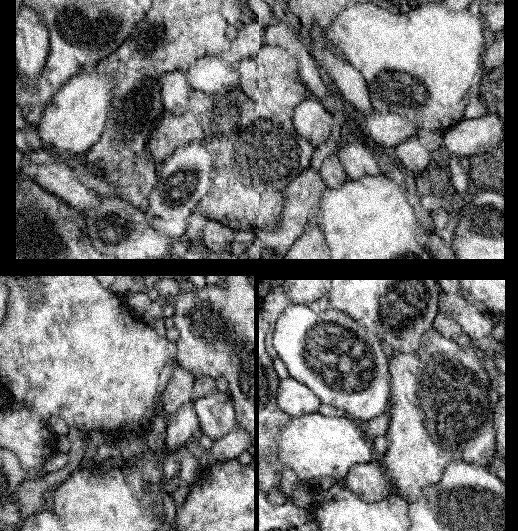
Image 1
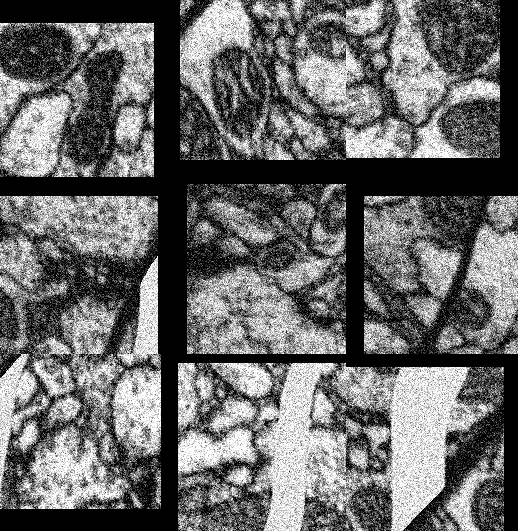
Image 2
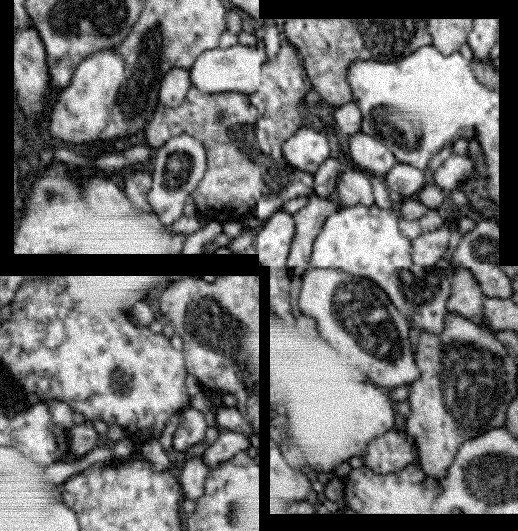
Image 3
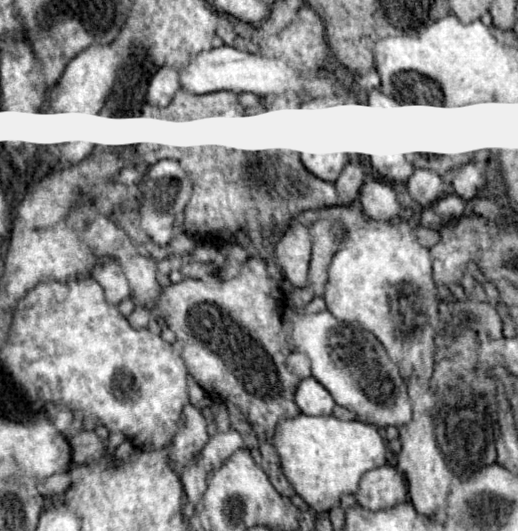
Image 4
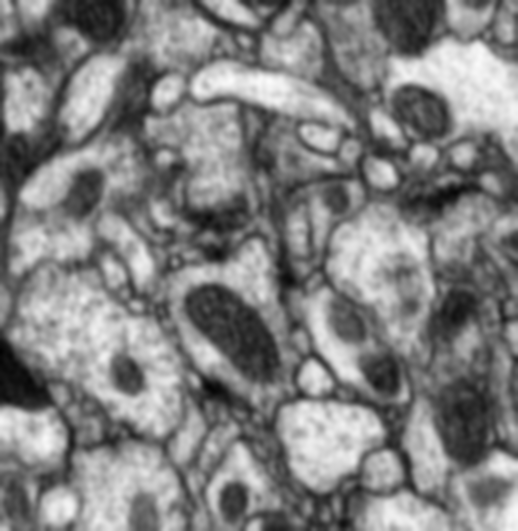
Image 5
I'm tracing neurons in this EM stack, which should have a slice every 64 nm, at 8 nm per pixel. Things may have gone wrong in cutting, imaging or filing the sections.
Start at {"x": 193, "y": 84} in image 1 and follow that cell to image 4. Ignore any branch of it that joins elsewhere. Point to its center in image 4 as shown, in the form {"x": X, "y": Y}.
{"x": 223, "y": 69}

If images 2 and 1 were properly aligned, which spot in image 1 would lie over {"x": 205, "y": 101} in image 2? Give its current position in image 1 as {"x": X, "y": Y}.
{"x": 364, "y": 323}

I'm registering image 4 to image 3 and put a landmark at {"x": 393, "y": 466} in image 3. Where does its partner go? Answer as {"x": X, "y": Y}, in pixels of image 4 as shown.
{"x": 383, "y": 502}

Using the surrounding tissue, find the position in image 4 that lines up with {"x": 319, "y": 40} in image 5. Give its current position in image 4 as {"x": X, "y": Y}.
{"x": 319, "y": 26}

